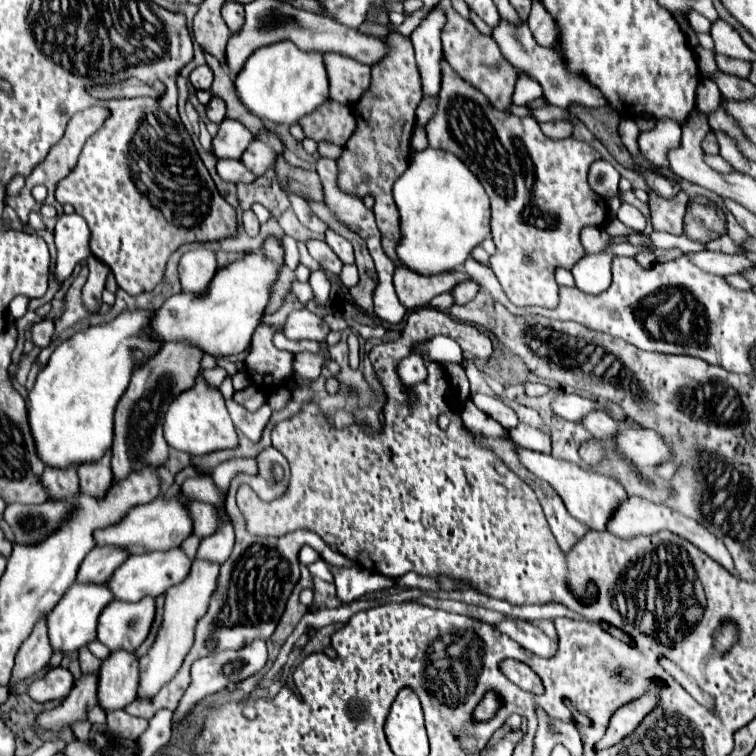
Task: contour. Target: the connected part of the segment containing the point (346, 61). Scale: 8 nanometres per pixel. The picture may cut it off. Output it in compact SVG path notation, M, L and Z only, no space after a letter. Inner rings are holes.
M324 54L324 64L330 80L330 98L340 104L354 104L360 90L370 84L370 66L360 64L342 54Z

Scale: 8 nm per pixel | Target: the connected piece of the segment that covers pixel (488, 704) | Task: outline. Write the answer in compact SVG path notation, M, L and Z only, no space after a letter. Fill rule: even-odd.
M488 690L488 692L484 694L484 698L476 704L474 714L472 714L472 720L476 720L476 722L486 722L486 720L490 720L492 716L496 716L496 712L498 712L500 706L502 706L502 700L500 700L498 692Z

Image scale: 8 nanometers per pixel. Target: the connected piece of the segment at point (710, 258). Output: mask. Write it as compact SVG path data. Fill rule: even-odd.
M700 250L700 252L688 252L686 254L692 264L696 264L698 268L702 268L704 272L710 274L718 274L718 276L726 276L726 274L738 274L744 268L750 268L752 262L742 256L742 254L724 254L724 252L708 252L708 250Z

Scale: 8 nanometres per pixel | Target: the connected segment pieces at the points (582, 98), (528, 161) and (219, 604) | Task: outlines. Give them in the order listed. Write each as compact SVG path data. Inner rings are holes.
M504 20L494 28L492 38L496 40L502 56L516 68L524 70L528 76L536 78L544 90L544 98L560 108L568 108L572 102L582 104L588 108L596 108L592 106L603 107L607 104L605 97L598 88L591 85L584 76L578 76L574 72L570 72L570 68L566 66L566 62L562 60L562 56L558 52L554 52L552 48L542 48L536 44L536 40L532 38L528 24L522 22L516 28L510 28L510 24L504 24Z
M442 58L442 86L438 92L436 114L426 124L428 140L432 148L450 152L458 156L480 180L490 202L492 202L492 240L498 254L490 258L490 268L498 276L508 298L518 306L548 306L558 304L558 284L554 280L554 270L558 266L572 268L584 256L580 244L580 230L584 226L600 226L608 218L606 202L588 186L588 168L600 154L576 138L552 140L542 134L538 122L532 118L520 118L496 110L490 100L472 84L462 80L454 68ZM524 256L532 258L536 268L526 268Z
M268 446L264 448L258 456L256 456L256 464L258 464L258 474L256 476L249 476L248 474L236 474L230 482L230 492L228 492L228 500L226 500L226 506L228 506L228 514L234 522L234 528L236 528L236 546L230 554L230 558L220 566L220 576L218 576L218 586L212 594L212 600L210 600L210 606L206 610L206 614L198 620L196 624L196 638L194 638L194 646L192 650L188 652L188 656L184 658L184 664L182 668L178 670L178 674L148 702L148 700L140 700L136 698L128 708L126 712L132 714L132 716L140 716L140 718L146 718L150 720L160 708L168 708L168 710L176 710L184 690L188 688L190 684L190 664L196 660L196 658L202 658L202 656L212 656L216 652L222 652L222 650L238 650L238 648L244 648L246 644L252 644L256 638L258 640L268 640L274 630L276 630L276 624L286 608L286 602L288 602L288 596L294 588L294 584L298 582L300 578L300 572L298 572L298 552L304 544L316 548L318 552L322 552L322 558L326 562L330 562L332 566L337 567L352 567L358 566L356 561L353 561L344 555L340 554L336 550L332 550L320 536L316 536L314 532L308 532L308 530L300 530L300 532L290 532L288 536L282 536L282 538L258 538L258 536L252 536L246 532L244 528L244 518L240 516L240 510L236 506L236 490L240 484L280 484L275 482L274 476L272 476L272 464L278 462L284 466L284 476L288 474L288 480L290 477L290 466L287 459L276 449L274 446ZM258 598L266 598L266 604L264 604L264 610L258 608Z

